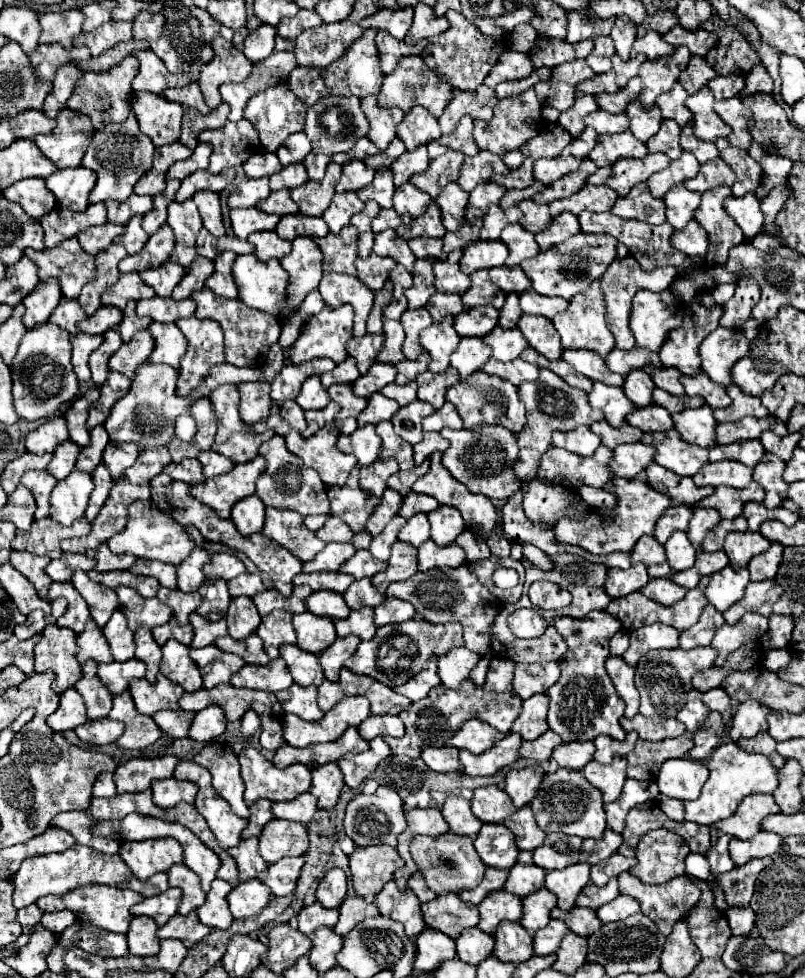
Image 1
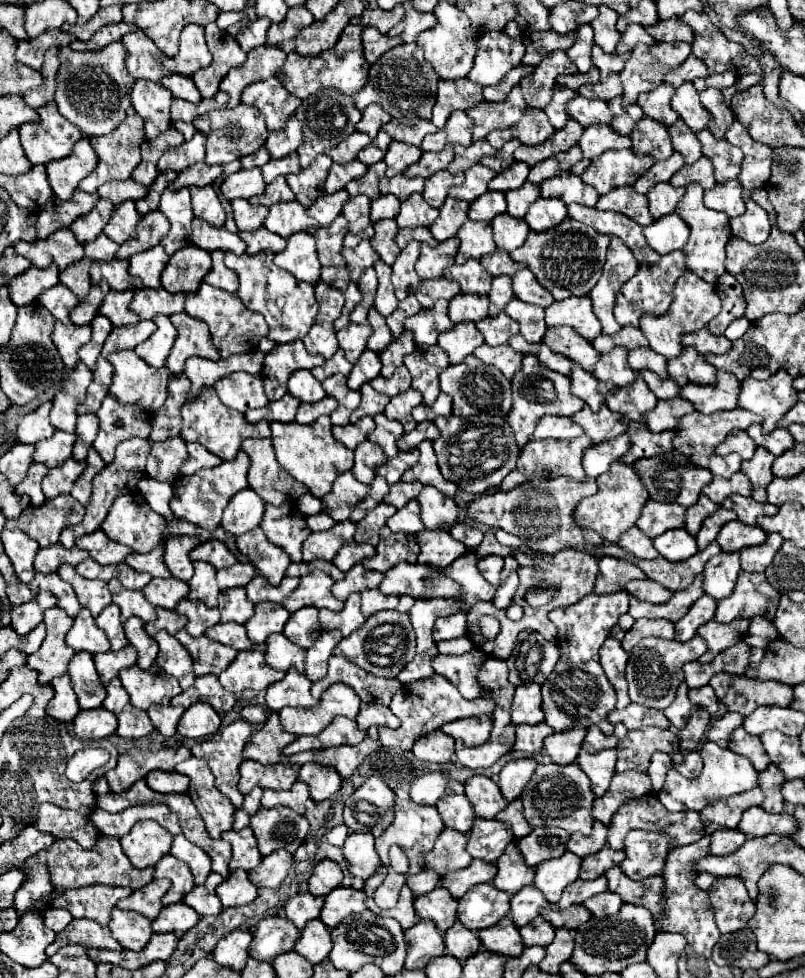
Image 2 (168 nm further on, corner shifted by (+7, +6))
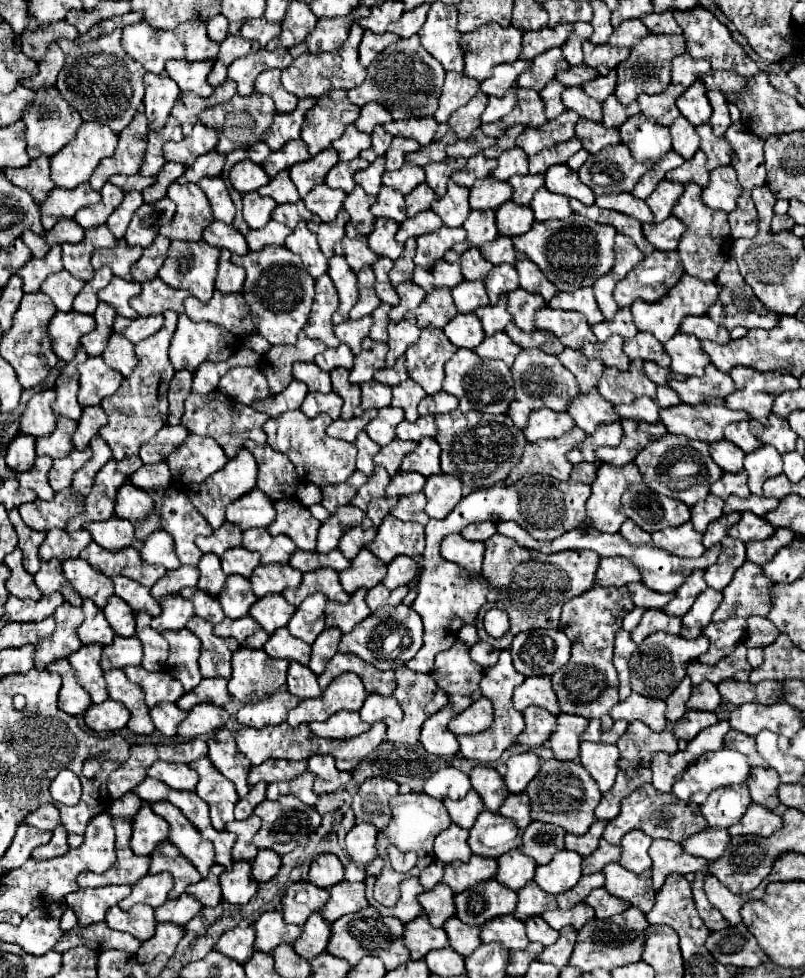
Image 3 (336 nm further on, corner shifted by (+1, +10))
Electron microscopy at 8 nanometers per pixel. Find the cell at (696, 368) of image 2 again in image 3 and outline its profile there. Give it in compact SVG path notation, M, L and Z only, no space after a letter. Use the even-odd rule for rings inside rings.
M677 333L665 345L665 351L671 355L671 371L681 375L703 375L709 361L707 353L701 349L701 341L695 335Z

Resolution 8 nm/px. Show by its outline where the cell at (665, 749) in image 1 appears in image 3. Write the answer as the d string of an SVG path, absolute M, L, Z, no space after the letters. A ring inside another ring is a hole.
M633 721L629 729L623 733L623 737L617 741L617 747L621 751L619 767L649 767L655 753L675 753L677 741L671 731L655 733L641 721Z

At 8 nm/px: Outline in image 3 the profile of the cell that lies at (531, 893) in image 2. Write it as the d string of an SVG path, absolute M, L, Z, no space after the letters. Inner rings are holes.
M529 881L523 889L517 891L517 909L515 909L515 917L519 921L527 921L529 917L541 915L547 909L557 909L557 901L555 895L545 893L535 881Z

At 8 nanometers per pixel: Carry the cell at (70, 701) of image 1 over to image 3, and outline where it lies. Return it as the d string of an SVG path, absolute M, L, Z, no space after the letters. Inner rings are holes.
M59 659L53 665L49 665L47 671L59 673L63 677L63 687L59 691L59 709L63 709L69 715L81 715L91 705L91 697L79 685L75 673L71 671L69 661L67 659Z

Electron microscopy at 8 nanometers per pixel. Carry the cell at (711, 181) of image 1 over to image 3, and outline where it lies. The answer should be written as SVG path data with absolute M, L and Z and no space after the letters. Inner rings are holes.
M697 151L691 161L685 161L681 167L671 169L667 173L667 179L675 181L675 183L689 183L689 181L693 181L693 183L705 187L709 183L709 171L707 171L707 157L705 157L705 153Z

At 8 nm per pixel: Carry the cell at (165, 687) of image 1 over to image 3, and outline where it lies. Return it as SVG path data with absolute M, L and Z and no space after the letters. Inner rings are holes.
M125 667L123 671L129 677L129 681L137 683L143 689L145 703L149 707L155 707L157 703L163 703L163 701L175 703L185 693L183 685L165 671L149 673L143 667Z

